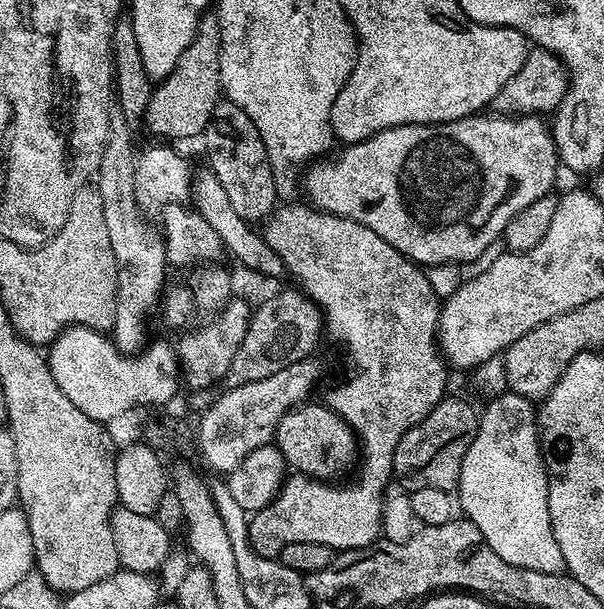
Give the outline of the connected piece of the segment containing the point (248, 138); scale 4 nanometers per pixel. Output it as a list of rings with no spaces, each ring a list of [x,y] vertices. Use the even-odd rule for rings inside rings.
[[[229,100],[219,101],[210,113],[210,122],[204,135],[208,169],[224,187],[224,193],[232,203],[236,216],[249,224],[262,224],[274,213],[279,205],[278,186],[274,183],[276,171],[270,166],[264,140],[256,132],[256,124],[248,120],[248,115]]]

